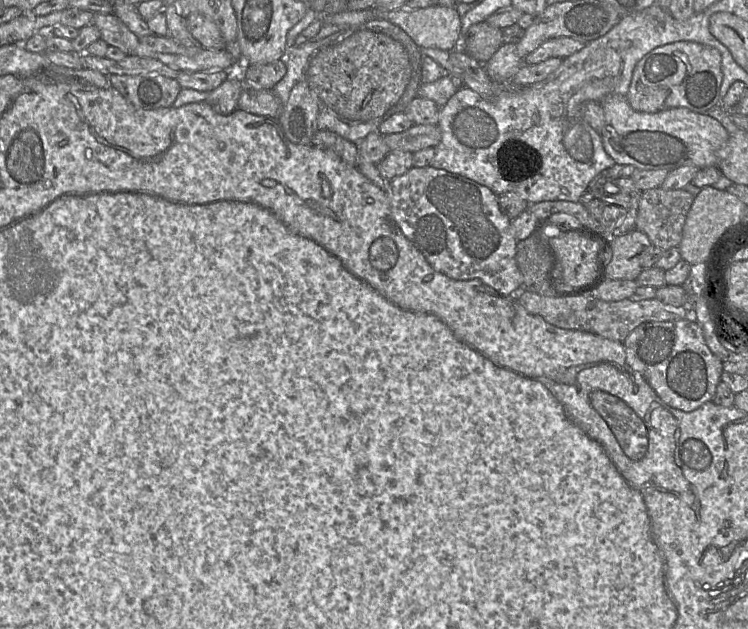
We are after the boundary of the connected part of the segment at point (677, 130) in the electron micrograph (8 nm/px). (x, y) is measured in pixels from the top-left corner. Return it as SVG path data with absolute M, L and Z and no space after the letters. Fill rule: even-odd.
M611 94L601 101L605 115L605 125L601 131L603 147L617 164L632 165L640 170L673 171L683 166L696 166L700 169L717 166L718 150L729 138L729 132L715 118L688 108L668 108L654 113L632 109L627 96Z

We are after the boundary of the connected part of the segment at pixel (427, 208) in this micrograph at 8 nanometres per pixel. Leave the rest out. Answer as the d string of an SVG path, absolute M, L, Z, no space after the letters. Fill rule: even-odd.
M413 166L404 174L390 180L389 201L392 217L400 227L402 233L422 252L429 264L436 271L441 272L455 280L479 279L503 295L515 295L519 291L526 291L521 290L523 277L516 262L516 246L518 241L514 236L512 219L501 211L498 202L498 195L496 195L488 187L481 185L463 175L449 172L444 169L438 169L432 166Z

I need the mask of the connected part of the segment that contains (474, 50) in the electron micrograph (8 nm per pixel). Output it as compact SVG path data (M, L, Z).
M486 21L472 25L464 35L459 48L484 64L503 44L502 29Z

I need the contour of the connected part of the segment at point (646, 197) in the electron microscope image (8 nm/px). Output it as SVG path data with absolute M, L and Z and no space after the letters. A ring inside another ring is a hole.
M656 187L642 192L636 218L636 229L645 233L654 246L663 251L678 247L688 212L695 196L685 189L664 190Z

